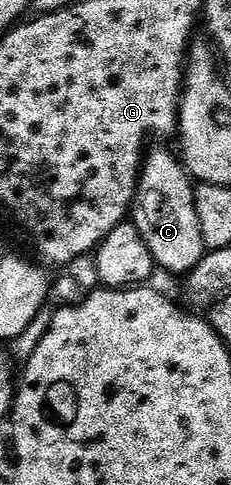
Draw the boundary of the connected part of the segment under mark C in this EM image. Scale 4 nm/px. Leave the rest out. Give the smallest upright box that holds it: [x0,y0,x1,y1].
[130,150,208,275]

